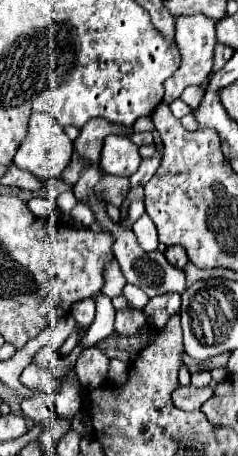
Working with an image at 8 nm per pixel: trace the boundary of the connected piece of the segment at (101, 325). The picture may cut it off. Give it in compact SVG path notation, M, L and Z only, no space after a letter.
M100 292L100 294L92 296L92 300L96 302L96 318L94 318L92 326L88 328L88 332L80 338L80 346L94 346L98 340L110 336L114 330L114 306L112 306L110 298L106 298Z

